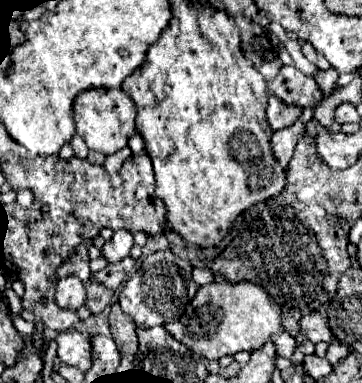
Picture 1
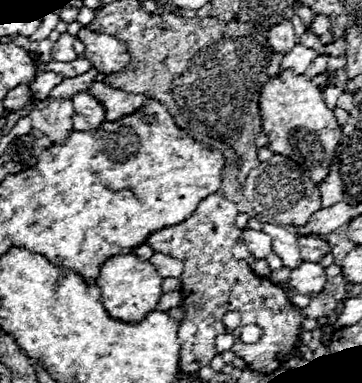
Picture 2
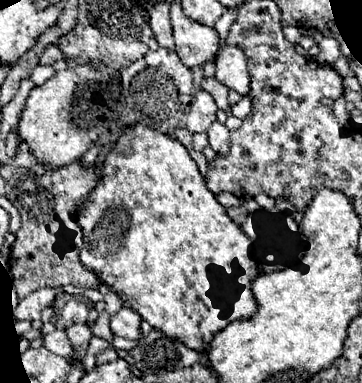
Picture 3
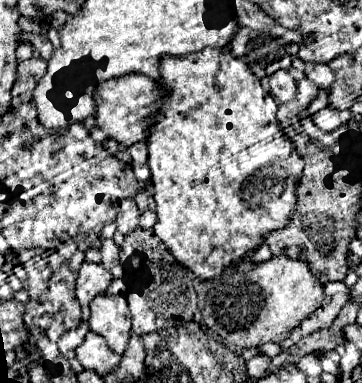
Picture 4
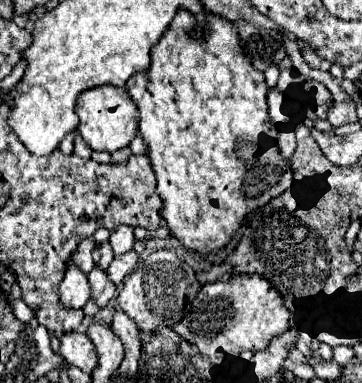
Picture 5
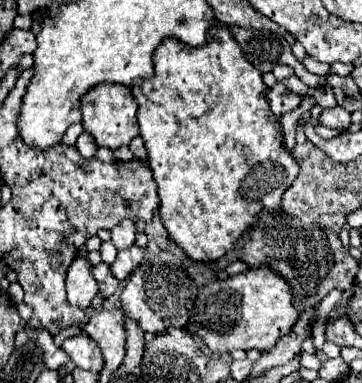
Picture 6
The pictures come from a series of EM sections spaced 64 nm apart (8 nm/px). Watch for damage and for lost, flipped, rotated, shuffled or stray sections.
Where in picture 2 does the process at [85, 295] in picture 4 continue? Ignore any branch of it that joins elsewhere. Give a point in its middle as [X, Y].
[309, 278]

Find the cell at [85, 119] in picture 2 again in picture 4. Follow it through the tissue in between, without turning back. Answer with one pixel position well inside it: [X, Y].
[283, 87]

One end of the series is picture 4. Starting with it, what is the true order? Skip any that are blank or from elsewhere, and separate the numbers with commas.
4, 3, 6, 5, 1, 2

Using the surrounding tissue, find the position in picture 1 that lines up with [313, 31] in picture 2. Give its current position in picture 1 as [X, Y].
[305, 358]

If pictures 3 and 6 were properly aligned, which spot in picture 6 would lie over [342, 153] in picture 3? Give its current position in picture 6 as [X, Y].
[18, 164]

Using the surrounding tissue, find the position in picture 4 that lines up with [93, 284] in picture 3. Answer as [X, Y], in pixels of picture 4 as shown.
[298, 141]

